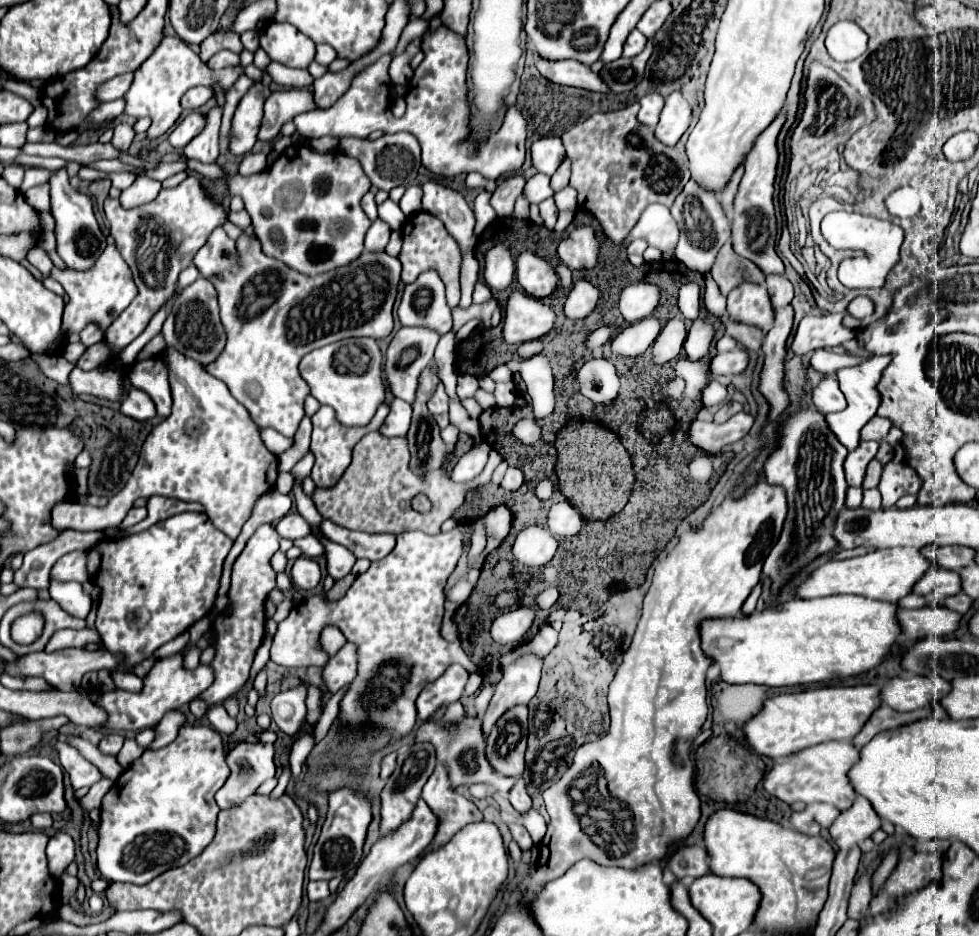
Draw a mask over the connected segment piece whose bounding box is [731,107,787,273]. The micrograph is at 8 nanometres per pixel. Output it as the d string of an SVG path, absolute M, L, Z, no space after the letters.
M787 107L781 109L781 113L775 117L775 121L757 137L753 149L747 153L745 175L739 183L739 191L735 197L735 219L733 219L733 229L731 229L733 247L741 257L755 261L755 265L759 265L765 273L783 273L785 271L783 261L775 251L777 219L775 219L775 205L773 205L777 161L779 161L777 137L785 123L785 115L787 115Z

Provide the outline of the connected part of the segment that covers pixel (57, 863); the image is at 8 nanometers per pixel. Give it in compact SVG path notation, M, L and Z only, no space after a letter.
M57 833L49 839L47 845L47 859L49 859L49 871L55 879L59 879L61 871L75 859L75 843L73 837L67 833Z

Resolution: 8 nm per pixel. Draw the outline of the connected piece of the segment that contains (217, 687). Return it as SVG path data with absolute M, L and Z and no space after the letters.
M261 525L255 531L255 535L247 541L243 553L233 563L227 609L219 613L211 625L215 659L209 665L215 673L215 681L207 691L197 695L197 699L203 699L207 705L223 703L227 697L239 691L239 687L249 679L255 653L261 647L263 637L265 637L265 623L267 623L265 599L275 587L275 571L271 569L269 559L273 557L277 549L279 549L279 535L275 533L275 527Z

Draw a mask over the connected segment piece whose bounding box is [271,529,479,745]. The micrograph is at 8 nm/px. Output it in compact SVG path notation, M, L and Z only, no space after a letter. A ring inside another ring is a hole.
M453 529L449 533L441 533L439 541L425 541L425 533L419 531L397 535L397 545L389 557L371 563L371 567L353 581L343 599L327 601L324 594L314 595L295 605L295 611L291 611L287 619L279 623L273 637L271 661L283 667L322 668L327 665L329 653L321 645L321 631L329 625L339 627L345 639L357 645L357 677L351 681L339 703L337 719L341 735L353 735L363 729L385 731L389 735L389 743L395 745L415 729L415 699L427 683L435 681L451 663L463 665L469 673L479 671L461 649L461 643L449 643L441 637L441 615L445 599L443 587L453 567L447 567L445 563L439 567L437 577L425 577L429 563L439 565L439 557L435 555L451 555L449 551L457 549L457 541L445 539L463 541L463 533ZM397 573L399 577L413 573L415 577L419 575L421 581L405 583L397 577Z

